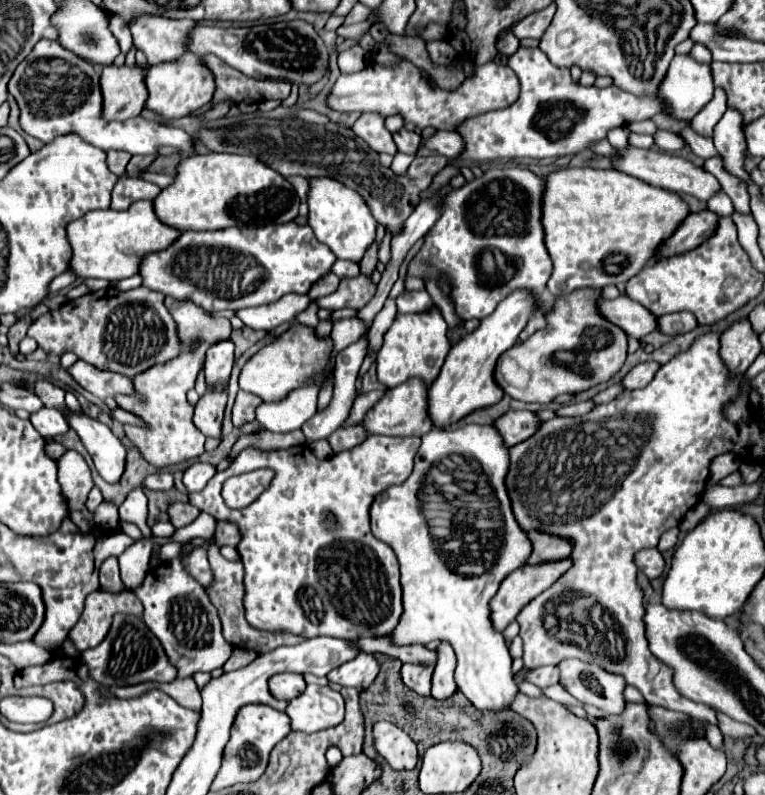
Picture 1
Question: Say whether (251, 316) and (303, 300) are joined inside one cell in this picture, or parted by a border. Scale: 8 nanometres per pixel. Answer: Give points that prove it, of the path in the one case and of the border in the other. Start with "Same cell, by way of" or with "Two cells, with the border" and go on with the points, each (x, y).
Same cell, by way of (277, 311)

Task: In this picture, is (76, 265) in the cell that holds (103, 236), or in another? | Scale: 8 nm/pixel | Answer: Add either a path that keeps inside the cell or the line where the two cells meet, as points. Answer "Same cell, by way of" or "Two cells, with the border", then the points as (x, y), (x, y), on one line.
Same cell, by way of (92, 254), (77, 258)

